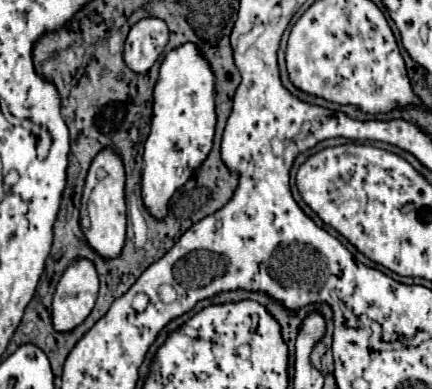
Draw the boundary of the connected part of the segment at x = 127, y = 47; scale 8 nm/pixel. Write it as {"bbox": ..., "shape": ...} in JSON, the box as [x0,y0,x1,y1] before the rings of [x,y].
{"bbox":[124,17,168,73],"shape":[[[148,17],[132,26],[124,44],[124,63],[134,73],[146,73],[168,43],[168,27],[162,19]]]}

